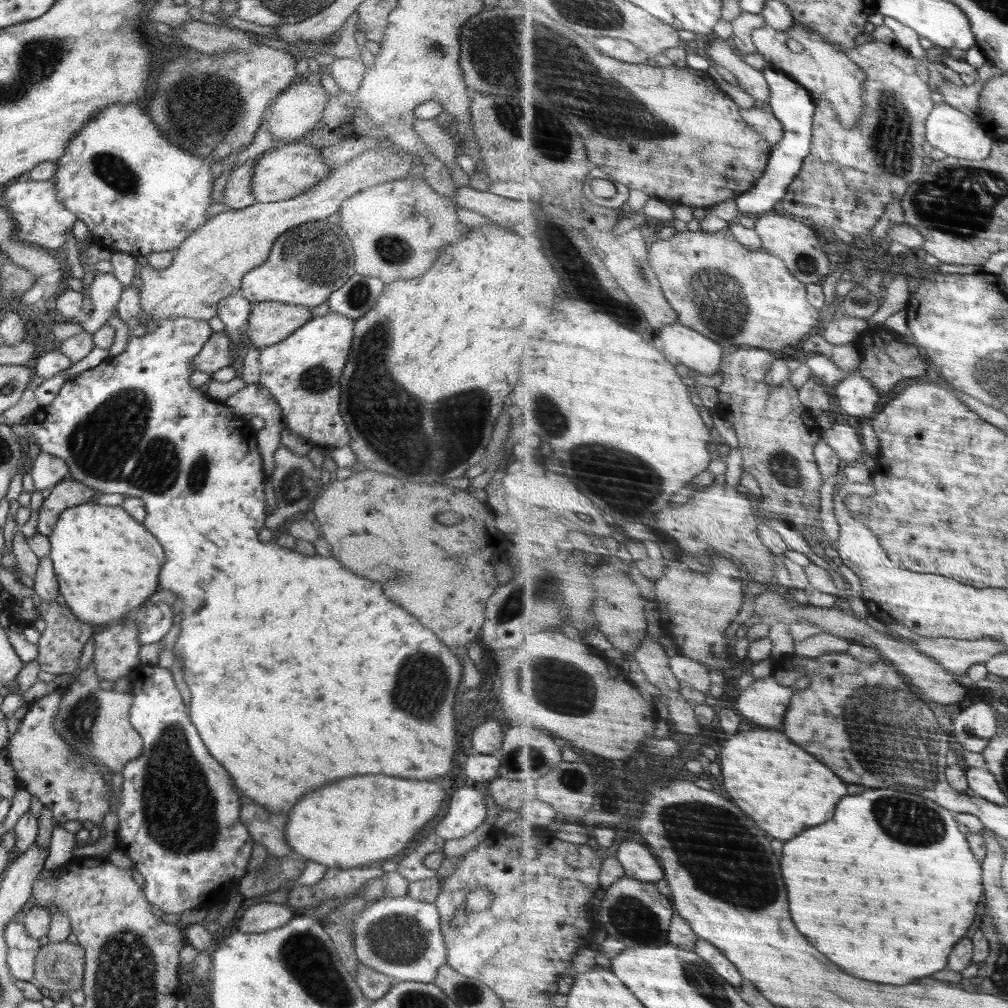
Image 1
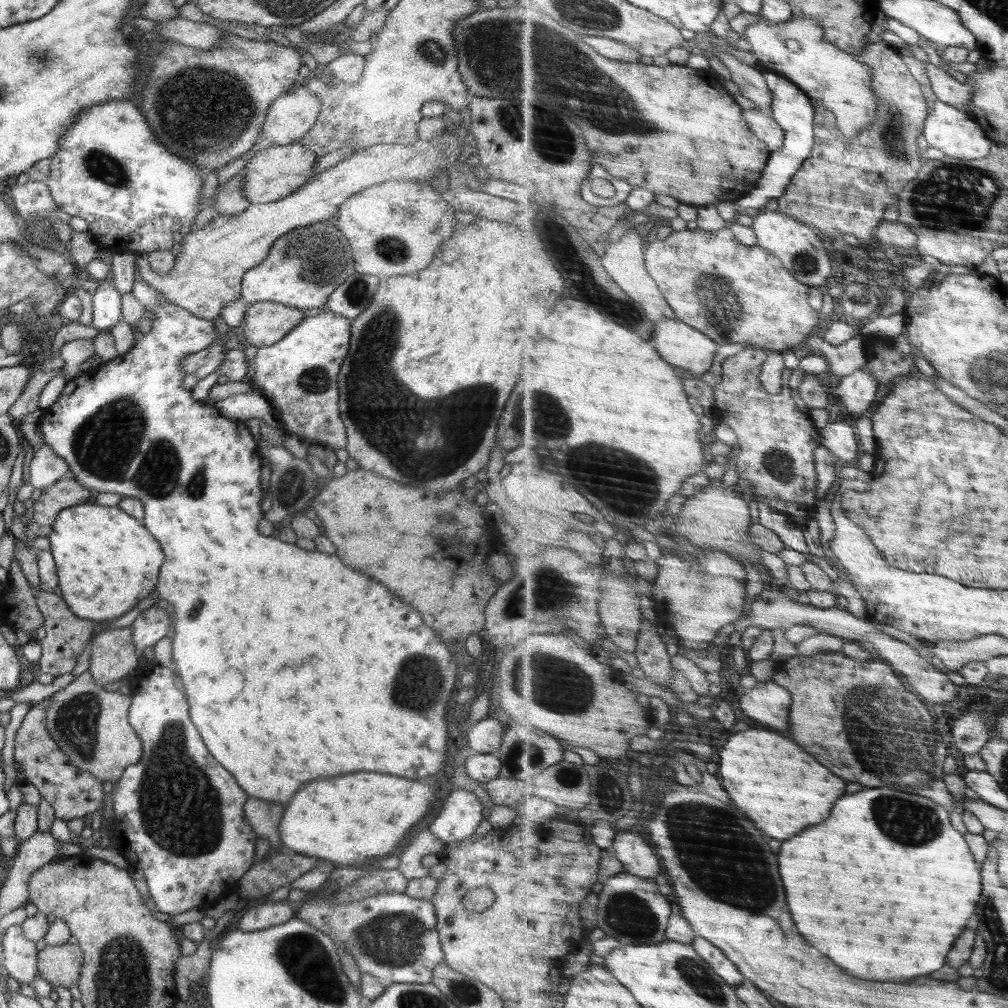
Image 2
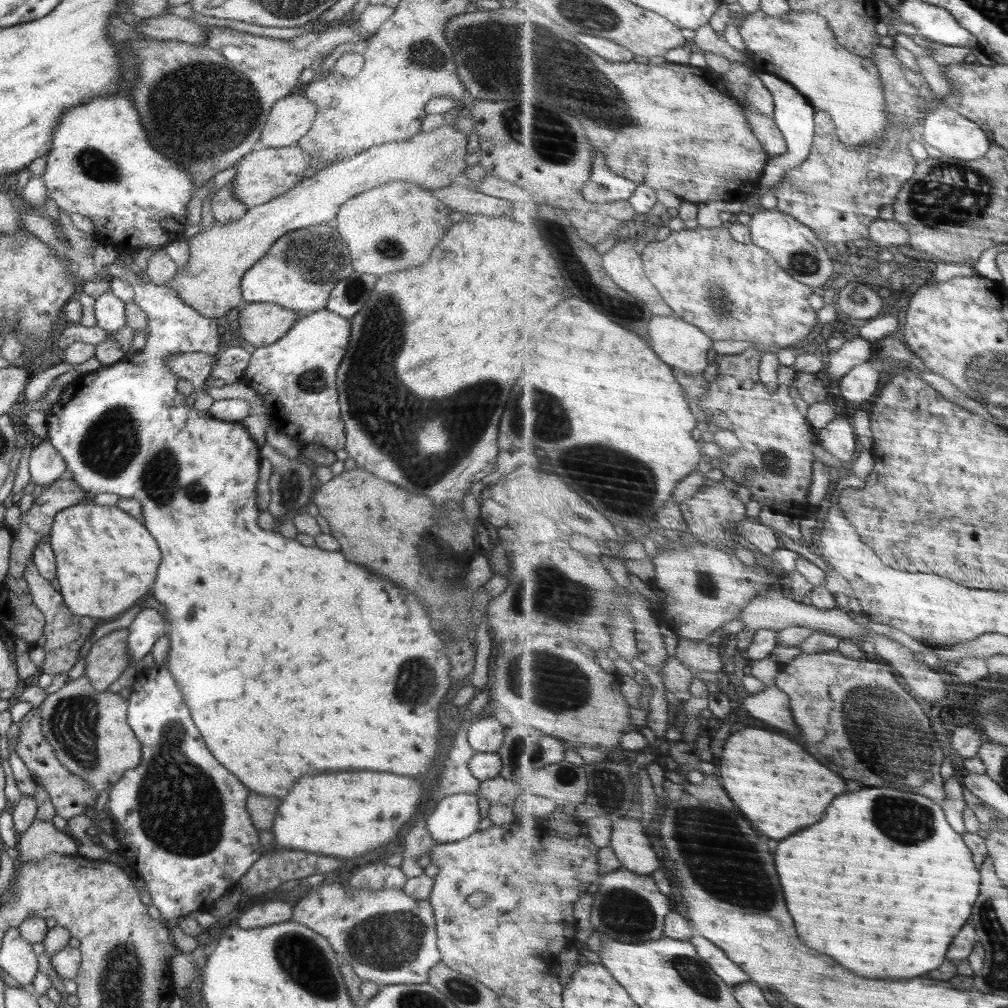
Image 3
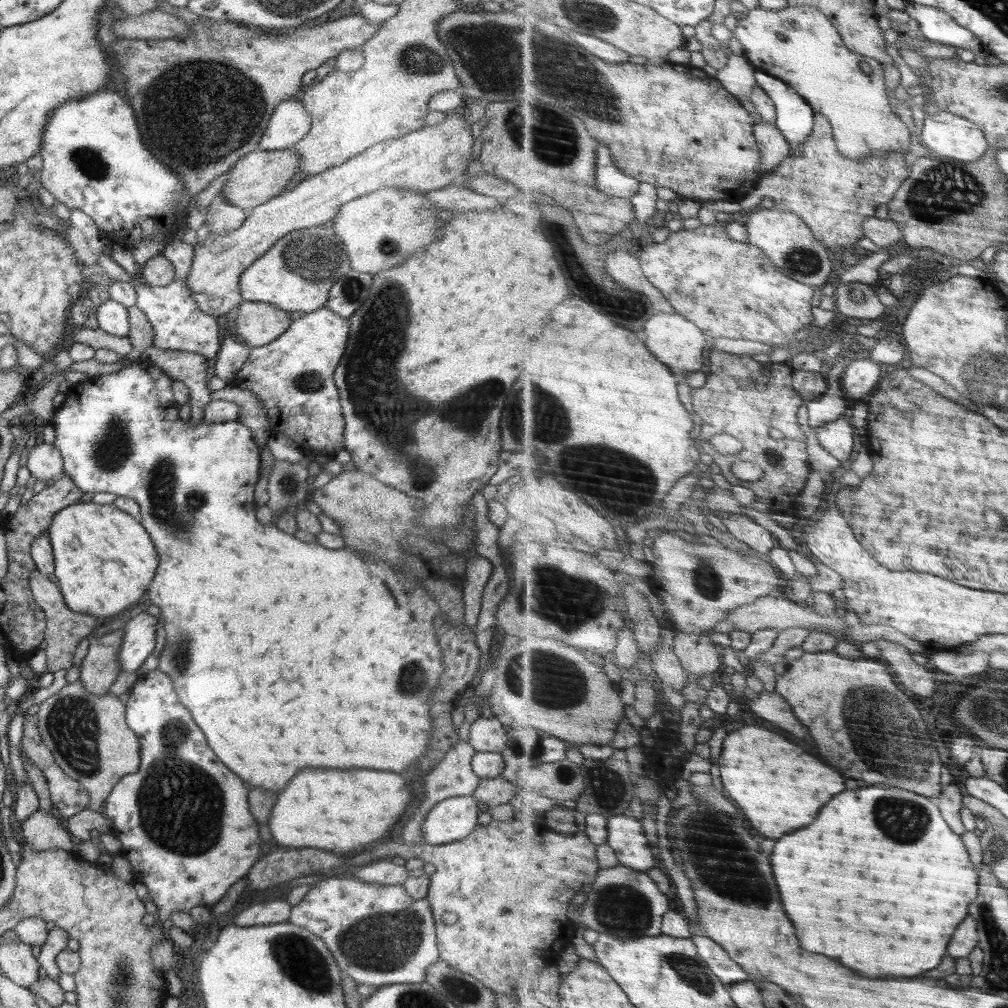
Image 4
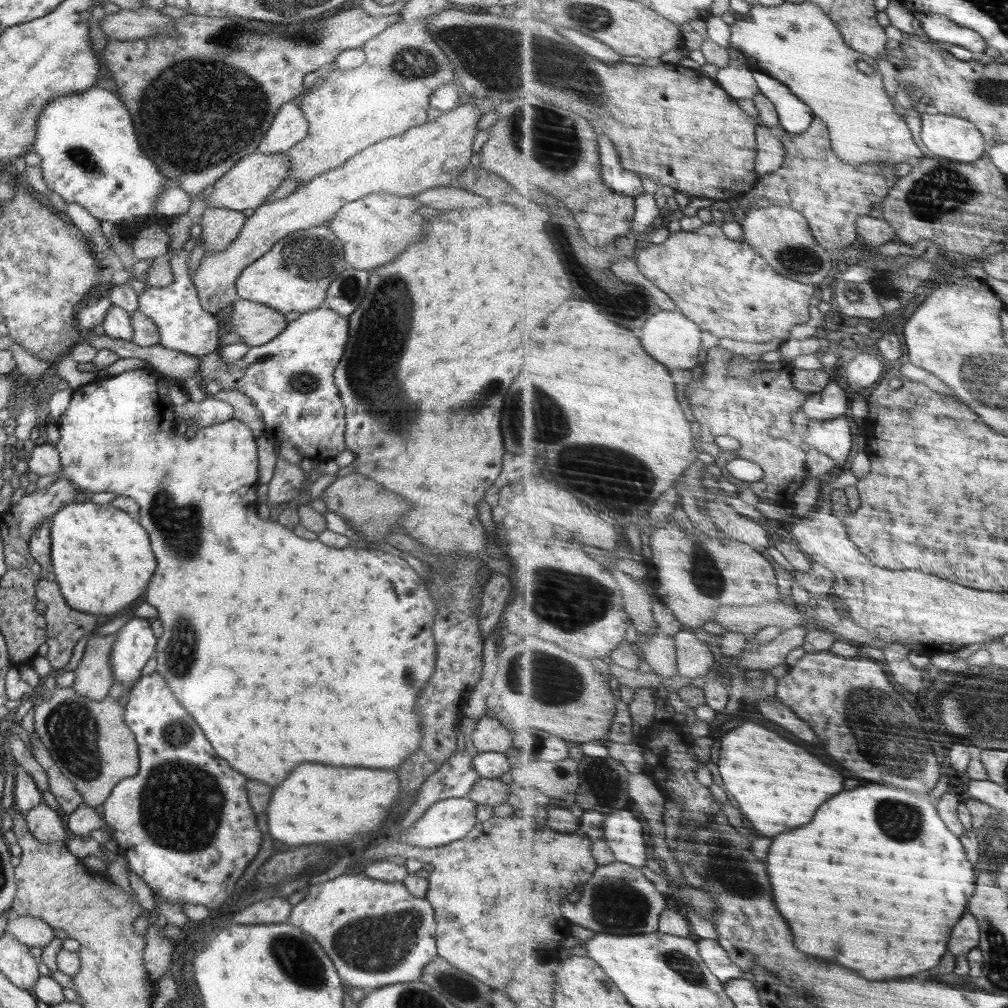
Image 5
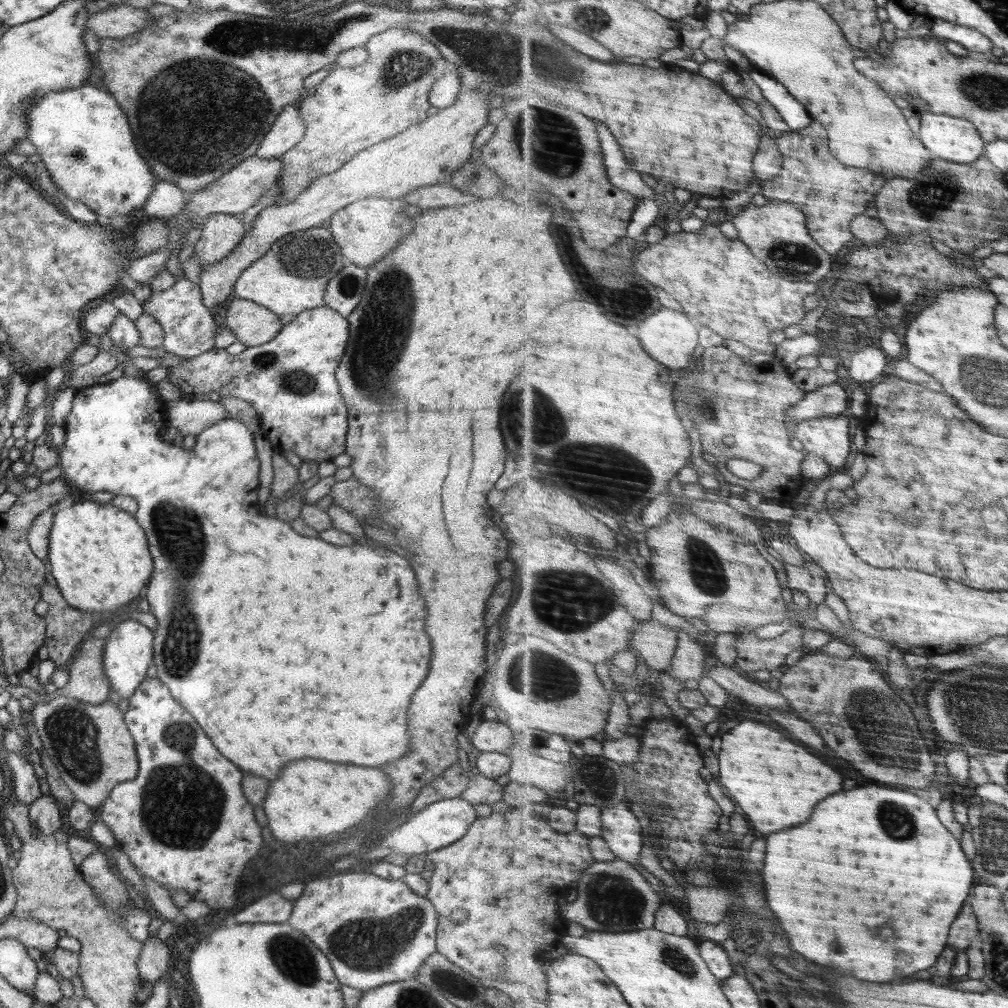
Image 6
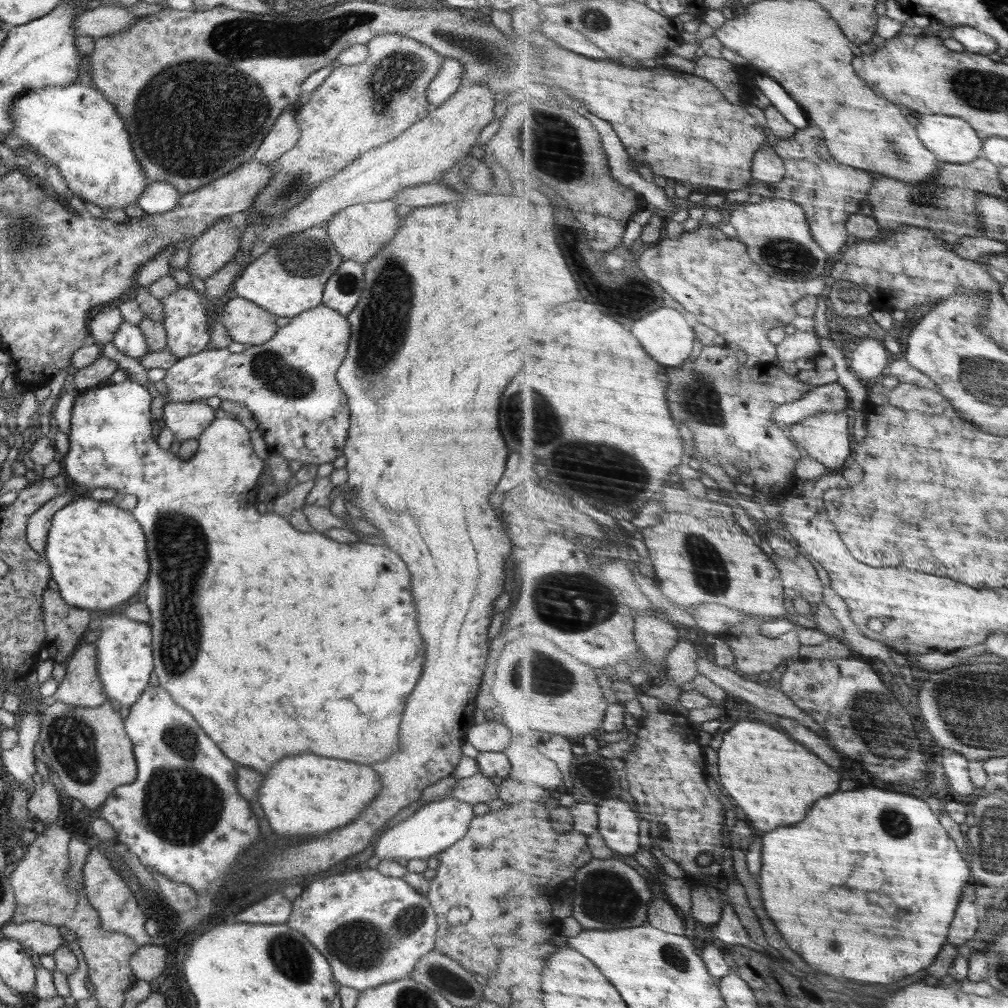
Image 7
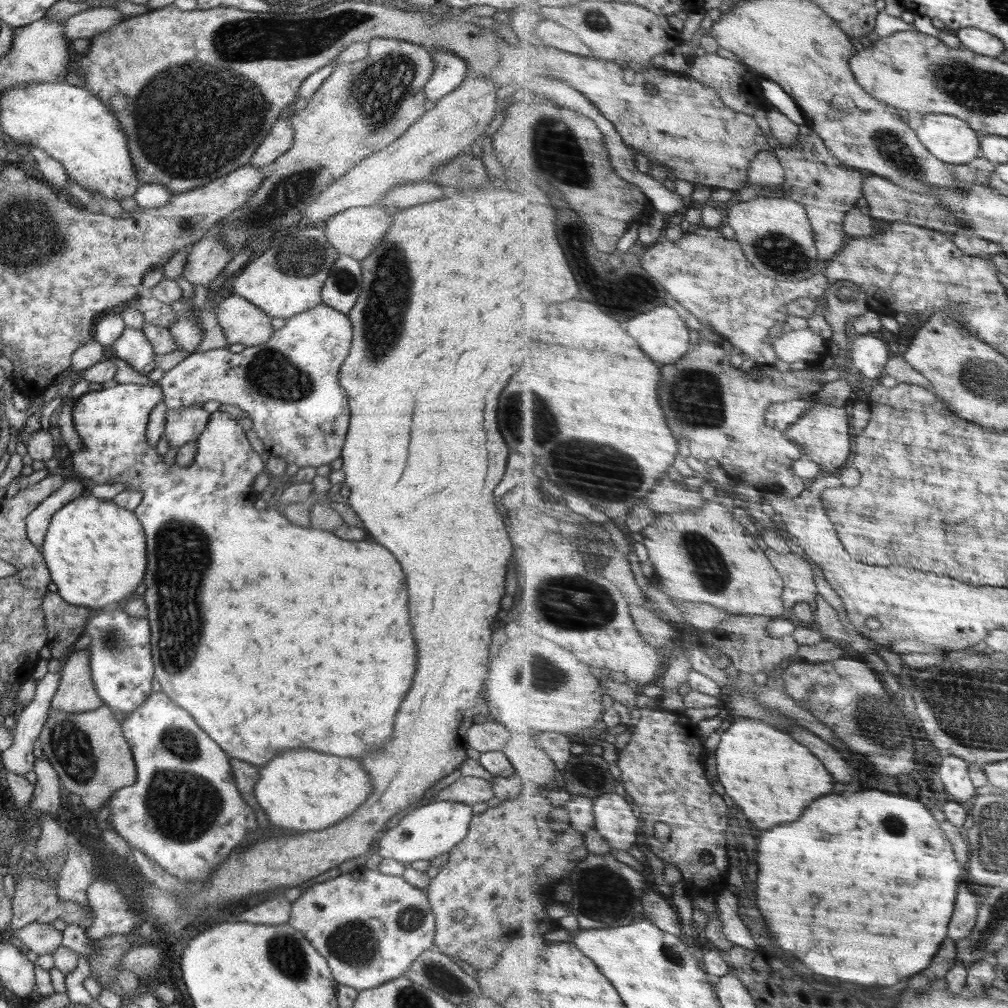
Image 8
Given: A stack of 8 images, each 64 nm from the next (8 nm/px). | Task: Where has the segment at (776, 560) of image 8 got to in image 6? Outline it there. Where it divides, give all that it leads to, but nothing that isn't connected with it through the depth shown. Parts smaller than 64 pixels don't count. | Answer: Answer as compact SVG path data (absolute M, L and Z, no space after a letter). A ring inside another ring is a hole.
M808 560L804 566L787 564L784 566L788 572L788 587L793 593L804 591L813 602L819 605L828 598L826 578L829 572L813 560Z

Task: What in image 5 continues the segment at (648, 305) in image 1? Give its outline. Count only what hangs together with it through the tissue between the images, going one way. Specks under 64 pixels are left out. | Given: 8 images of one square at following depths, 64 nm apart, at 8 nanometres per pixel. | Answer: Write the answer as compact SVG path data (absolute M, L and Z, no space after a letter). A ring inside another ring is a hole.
M624 258L620 262L612 266L612 270L626 282L634 282L638 286L644 286L646 290L650 290L654 296L656 296L656 302L660 304L662 310L676 310L678 311L679 306L676 306L676 302L664 292L664 290L658 288L654 281L647 278L638 266L636 258Z

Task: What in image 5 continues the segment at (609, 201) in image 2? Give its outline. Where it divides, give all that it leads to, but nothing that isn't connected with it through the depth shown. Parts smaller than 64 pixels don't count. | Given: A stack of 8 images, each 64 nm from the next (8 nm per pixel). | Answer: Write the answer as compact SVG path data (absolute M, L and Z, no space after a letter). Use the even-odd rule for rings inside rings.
M602 134L599 141L603 159L603 179L605 184L612 190L627 194L628 196L637 198L643 195L647 191L644 188L643 177L639 173L628 172L627 168L624 168L623 157L620 156L611 137Z

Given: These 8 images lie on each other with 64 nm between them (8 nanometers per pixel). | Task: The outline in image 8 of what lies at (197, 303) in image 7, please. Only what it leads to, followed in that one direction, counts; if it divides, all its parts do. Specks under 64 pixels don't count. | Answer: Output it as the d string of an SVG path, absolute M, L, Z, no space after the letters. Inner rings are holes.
M180 298L171 305L173 313L176 315L176 322L168 330L172 333L172 338L179 350L196 353L198 344L202 342L202 330L199 327L197 316L189 309L186 298Z

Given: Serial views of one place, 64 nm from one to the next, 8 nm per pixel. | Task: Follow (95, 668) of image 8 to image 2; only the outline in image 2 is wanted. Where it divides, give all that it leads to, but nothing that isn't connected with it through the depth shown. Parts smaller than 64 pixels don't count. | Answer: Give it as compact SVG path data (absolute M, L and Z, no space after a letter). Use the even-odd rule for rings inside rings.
M158 605L143 610L132 623L133 643L138 655L148 646L152 646L164 638L172 630L172 616L170 610L161 609Z

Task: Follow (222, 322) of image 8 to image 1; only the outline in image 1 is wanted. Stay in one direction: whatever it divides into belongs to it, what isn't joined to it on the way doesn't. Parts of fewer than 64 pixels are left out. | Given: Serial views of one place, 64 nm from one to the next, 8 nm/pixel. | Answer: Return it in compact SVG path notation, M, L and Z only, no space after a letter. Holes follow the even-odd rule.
M280 302L251 303L246 344L258 349L273 346L312 319L308 307Z

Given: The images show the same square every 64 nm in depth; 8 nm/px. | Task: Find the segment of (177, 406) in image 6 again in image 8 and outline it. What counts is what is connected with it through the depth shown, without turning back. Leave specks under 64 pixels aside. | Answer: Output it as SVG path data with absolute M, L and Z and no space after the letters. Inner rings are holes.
M202 405L185 406L176 410L166 411L165 435L168 438L170 448L177 450L196 441L200 433L206 428L211 416Z

